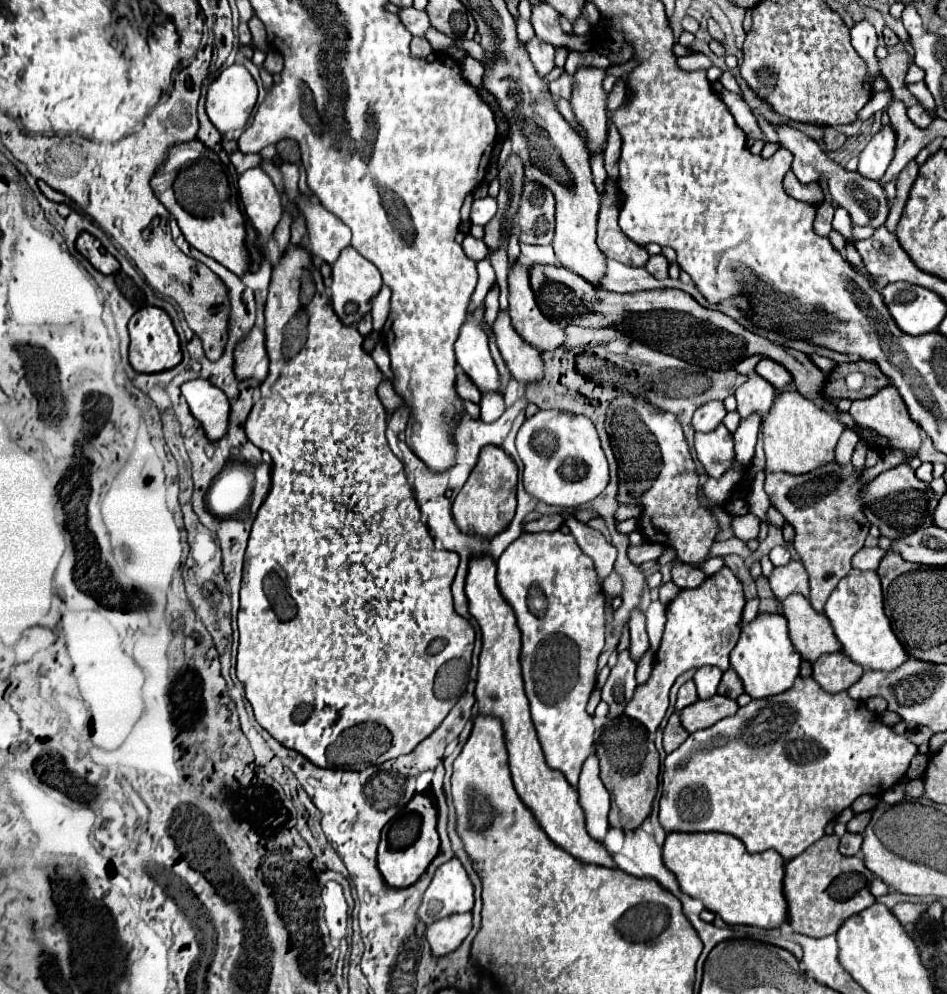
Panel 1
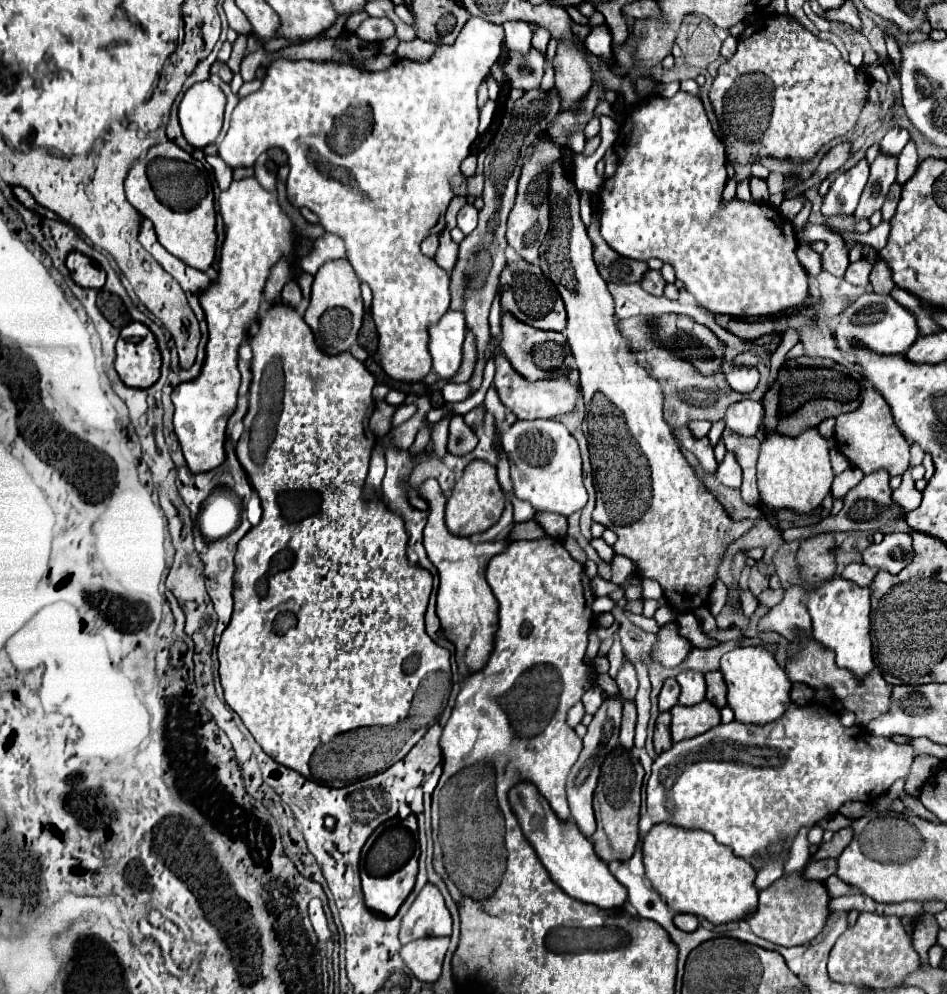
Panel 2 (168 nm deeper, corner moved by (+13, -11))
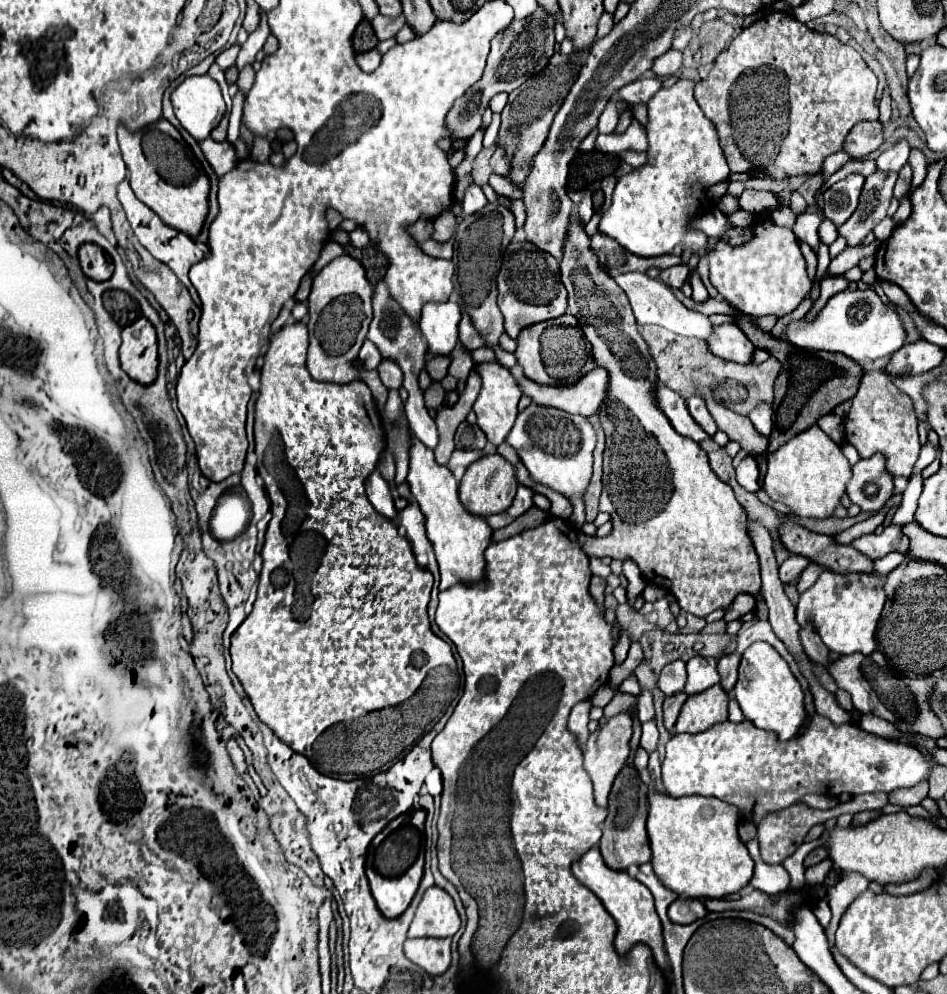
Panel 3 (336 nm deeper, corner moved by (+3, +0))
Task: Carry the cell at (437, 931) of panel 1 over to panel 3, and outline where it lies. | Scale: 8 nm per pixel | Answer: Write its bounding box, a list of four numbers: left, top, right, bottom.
[404,939,450,975]

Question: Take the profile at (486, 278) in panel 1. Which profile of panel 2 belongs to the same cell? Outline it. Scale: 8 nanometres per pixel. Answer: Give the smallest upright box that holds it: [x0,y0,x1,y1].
[428,312,466,378]

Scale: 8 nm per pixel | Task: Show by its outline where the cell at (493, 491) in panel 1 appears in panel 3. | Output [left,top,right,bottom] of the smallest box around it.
[460,453,518,517]

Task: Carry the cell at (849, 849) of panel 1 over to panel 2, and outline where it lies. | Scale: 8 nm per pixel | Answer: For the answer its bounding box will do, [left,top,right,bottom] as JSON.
[802,858,836,882]

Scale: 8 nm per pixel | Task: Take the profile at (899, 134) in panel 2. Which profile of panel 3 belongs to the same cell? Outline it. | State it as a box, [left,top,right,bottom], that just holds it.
[876,139,910,171]

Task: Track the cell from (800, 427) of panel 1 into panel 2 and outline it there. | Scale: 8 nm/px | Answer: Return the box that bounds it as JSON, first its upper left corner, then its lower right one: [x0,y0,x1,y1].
[758,428,834,514]

